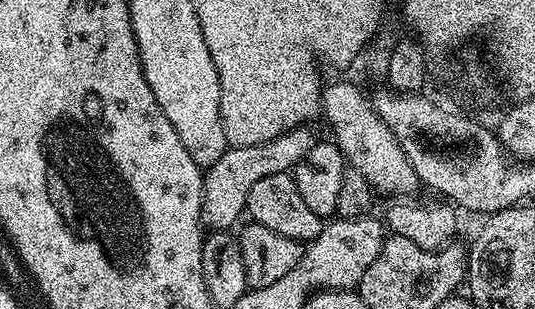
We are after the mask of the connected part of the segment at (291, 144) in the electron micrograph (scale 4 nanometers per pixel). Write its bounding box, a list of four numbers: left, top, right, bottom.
[201,124,318,231]

